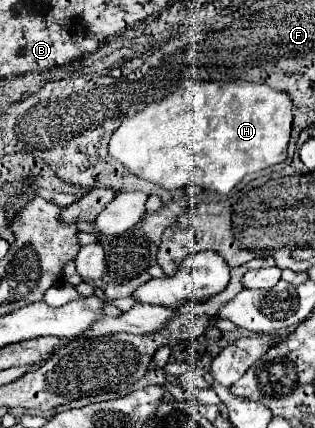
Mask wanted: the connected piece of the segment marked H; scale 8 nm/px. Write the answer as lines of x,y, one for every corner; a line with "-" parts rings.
193,78
183,80
179,90
171,92
167,98
145,106
133,116
125,116
121,126
113,132
109,154
133,174
169,190
199,184
201,188
215,190
217,194
229,194
247,174
275,166
287,158
291,122
291,98
283,90
243,80
205,82

